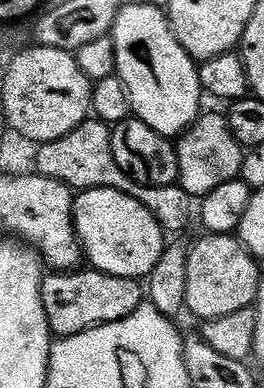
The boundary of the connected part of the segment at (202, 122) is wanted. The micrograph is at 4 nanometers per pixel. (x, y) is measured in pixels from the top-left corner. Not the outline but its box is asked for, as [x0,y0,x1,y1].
[174,112,245,199]

